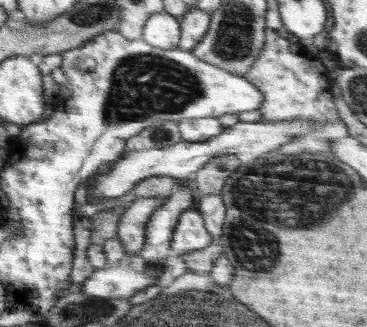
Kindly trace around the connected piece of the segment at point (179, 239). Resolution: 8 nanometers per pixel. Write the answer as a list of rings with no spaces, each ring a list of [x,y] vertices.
[[[190,208],[181,212],[171,240],[172,253],[181,255],[200,251],[210,244],[210,235],[207,228],[204,228],[204,220],[199,210]]]

